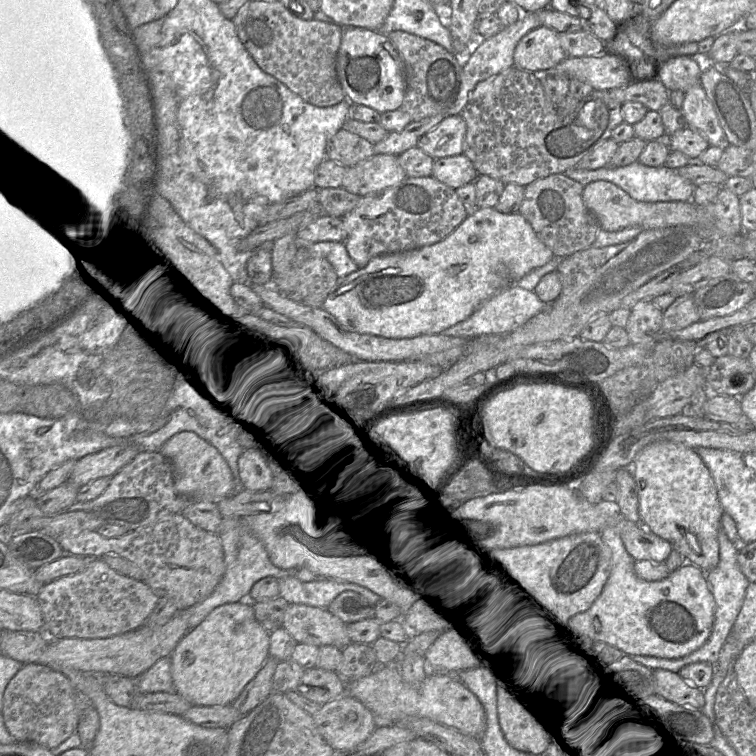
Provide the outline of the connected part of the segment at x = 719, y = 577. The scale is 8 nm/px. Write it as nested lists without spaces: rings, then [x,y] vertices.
[[[722,528],[718,534],[718,542],[720,554],[719,563],[716,568],[706,572],[706,579],[708,580],[710,590],[715,600],[714,623],[708,640],[696,651],[677,659],[665,659],[641,655],[641,664],[653,671],[656,669],[663,669],[678,673],[683,667],[693,663],[706,662],[714,665],[717,662],[720,650],[742,608],[746,590],[750,583],[740,569],[738,563],[738,551],[734,546],[734,543],[728,539]]]

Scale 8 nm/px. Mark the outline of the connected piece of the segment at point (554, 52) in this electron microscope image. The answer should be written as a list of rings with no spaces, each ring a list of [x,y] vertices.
[[[546,26],[528,32],[514,50],[514,66],[538,75],[561,63],[567,56],[559,34]]]

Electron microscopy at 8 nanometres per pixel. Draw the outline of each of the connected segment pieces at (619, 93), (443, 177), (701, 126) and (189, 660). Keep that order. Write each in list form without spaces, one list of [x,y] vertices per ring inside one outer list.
[[[658,79],[634,85],[626,85],[608,91],[610,96],[623,104],[625,102],[639,102],[648,110],[658,111],[669,102],[669,92]]]
[[[464,153],[433,160],[432,176],[454,190],[474,183],[479,176],[473,163]]]
[[[700,84],[685,92],[680,110],[687,126],[699,132],[709,145],[721,147],[729,145],[715,109]]]
[[[251,602],[221,605],[188,631],[170,654],[174,692],[196,706],[229,705],[270,658],[269,645],[270,632],[256,620]]]

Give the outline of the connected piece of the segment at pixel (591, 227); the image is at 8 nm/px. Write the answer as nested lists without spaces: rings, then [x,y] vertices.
[[[562,173],[537,179],[525,187],[519,213],[556,257],[564,258],[590,248],[596,240],[600,226],[582,199],[583,190],[582,184]]]

